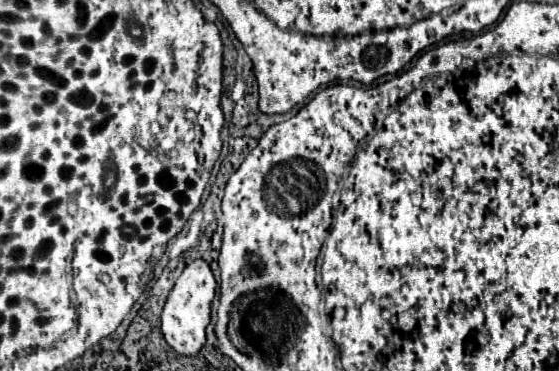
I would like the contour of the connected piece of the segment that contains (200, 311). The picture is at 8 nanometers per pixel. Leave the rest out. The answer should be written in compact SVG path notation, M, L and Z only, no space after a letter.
M195 259L191 261L181 277L177 279L175 287L171 289L167 303L161 313L161 329L163 337L181 355L197 355L201 347L205 345L205 327L211 321L211 301L215 297L215 277L209 263L205 259Z

